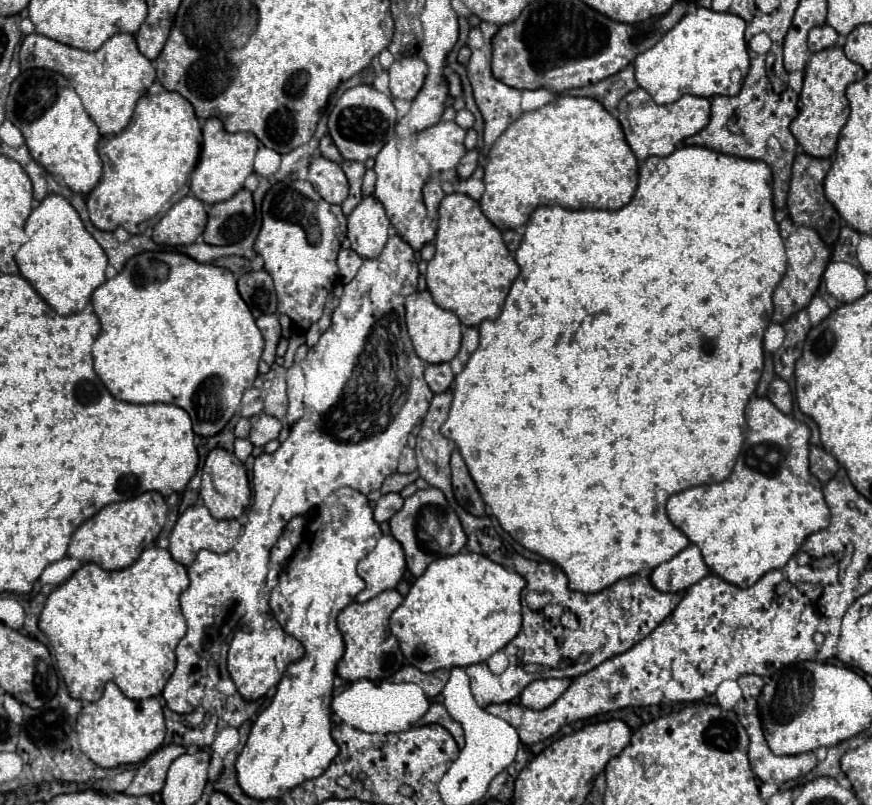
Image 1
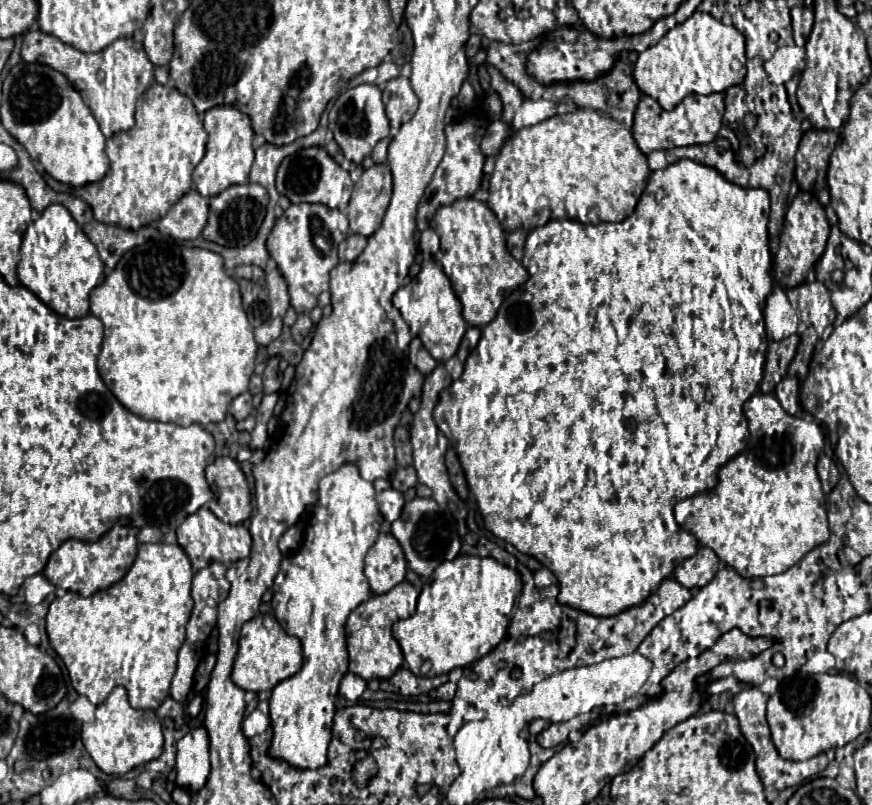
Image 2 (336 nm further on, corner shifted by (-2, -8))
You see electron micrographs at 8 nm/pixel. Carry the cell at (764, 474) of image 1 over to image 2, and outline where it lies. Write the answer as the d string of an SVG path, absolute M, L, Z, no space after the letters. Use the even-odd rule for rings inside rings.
M756 393L744 403L744 415L750 429L748 447L720 469L720 479L714 489L678 501L674 505L674 517L682 529L698 539L700 545L710 547L724 565L732 567L740 577L754 579L784 573L816 545L826 543L830 531L824 493L816 473L816 461L824 447L820 425L788 415L774 395L764 393Z

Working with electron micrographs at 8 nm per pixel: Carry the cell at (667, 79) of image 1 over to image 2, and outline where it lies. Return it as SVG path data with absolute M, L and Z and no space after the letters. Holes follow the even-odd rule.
M694 11L684 23L670 29L654 47L638 55L634 65L634 81L644 95L650 95L670 111L688 95L722 93L732 85L740 85L746 77L746 51L744 35L736 27L728 27L708 13ZM736 59L736 71L732 63Z

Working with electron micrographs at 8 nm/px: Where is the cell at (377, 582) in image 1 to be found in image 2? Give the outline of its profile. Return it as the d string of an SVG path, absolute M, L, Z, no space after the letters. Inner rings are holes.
M380 533L378 541L366 553L364 575L368 577L374 595L388 593L392 587L404 581L406 557L400 543L390 533Z

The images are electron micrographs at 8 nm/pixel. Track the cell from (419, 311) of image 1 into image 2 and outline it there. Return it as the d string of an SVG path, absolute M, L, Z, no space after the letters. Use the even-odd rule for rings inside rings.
M428 227L420 235L420 247L422 247L422 255L424 255L422 271L408 287L400 287L396 291L392 303L402 313L412 335L424 343L424 347L430 351L430 355L436 361L446 361L458 351L458 345L460 345L468 325L462 317L462 305L456 299L448 277L444 275L442 267L434 261L433 254L440 248L440 239L432 227Z

